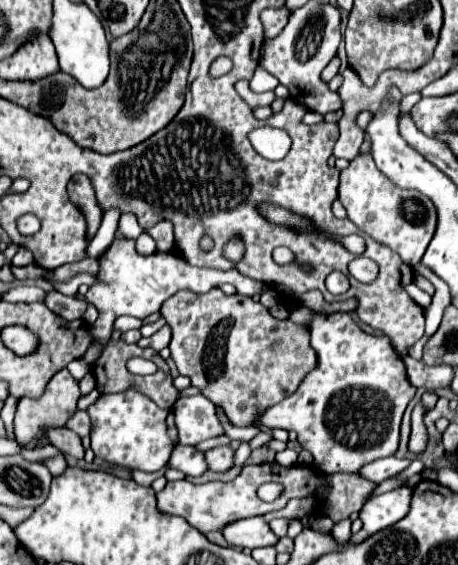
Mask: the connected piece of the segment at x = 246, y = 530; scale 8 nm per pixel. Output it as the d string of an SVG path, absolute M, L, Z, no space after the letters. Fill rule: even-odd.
M244 518L228 524L222 530L228 544L238 548L260 548L260 546L276 546L278 536L270 530L268 522L264 518Z

